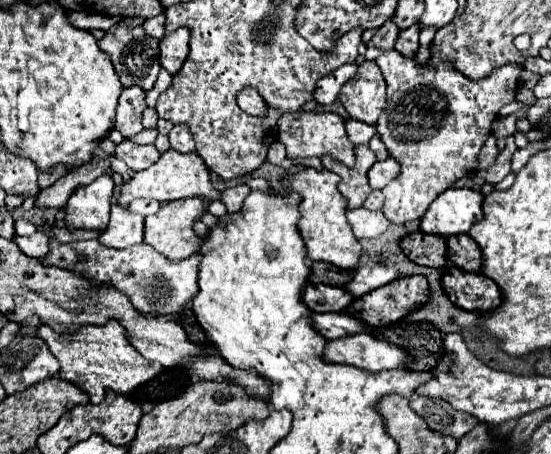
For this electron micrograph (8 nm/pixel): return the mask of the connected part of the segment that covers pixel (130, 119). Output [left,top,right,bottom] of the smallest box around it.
[114,86,146,136]

